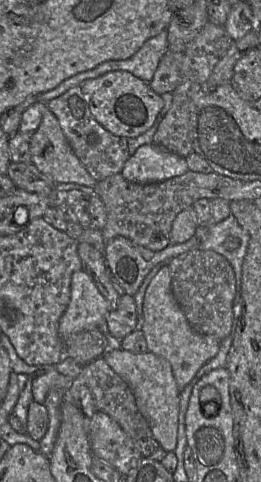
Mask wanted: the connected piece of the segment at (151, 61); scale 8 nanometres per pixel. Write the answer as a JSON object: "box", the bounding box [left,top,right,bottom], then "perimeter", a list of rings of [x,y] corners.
{"box":[37,29,168,103],"perimeter":[[[164,29],[158,35],[148,39],[130,58],[106,61],[91,70],[75,74],[61,82],[54,89],[39,94],[37,102],[48,103],[50,100],[59,97],[70,88],[76,85],[81,86],[87,79],[99,77],[110,71],[129,71],[136,77],[149,83],[154,77],[163,55],[168,49],[167,37],[167,29]]]}

